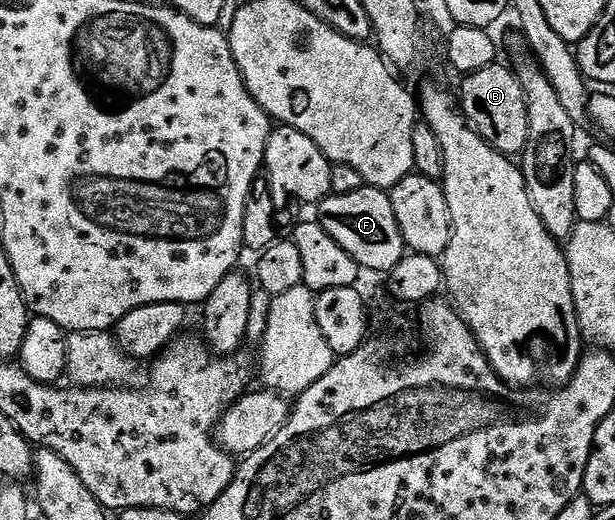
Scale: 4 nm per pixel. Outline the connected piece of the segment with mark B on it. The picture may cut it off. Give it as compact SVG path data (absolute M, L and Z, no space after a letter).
M495 63L484 67L481 71L465 74L462 81L462 97L460 93L460 108L462 116L468 124L496 151L507 155L520 155L526 150L528 143L528 103L524 99L524 87L520 87L520 79L509 64Z

